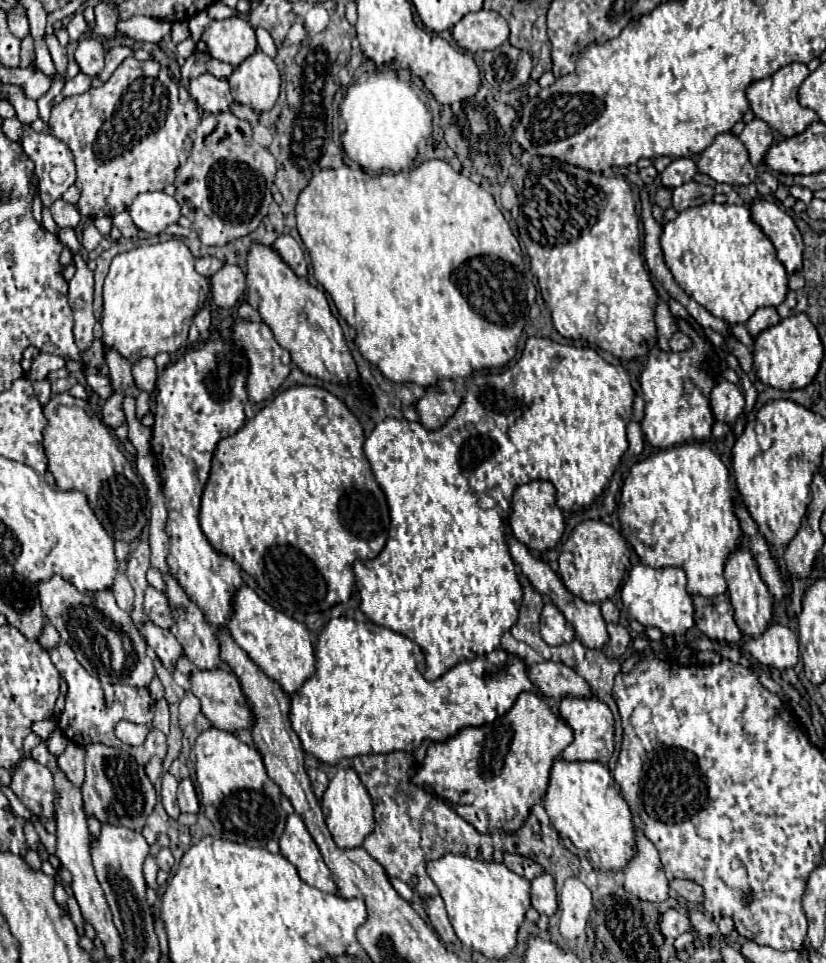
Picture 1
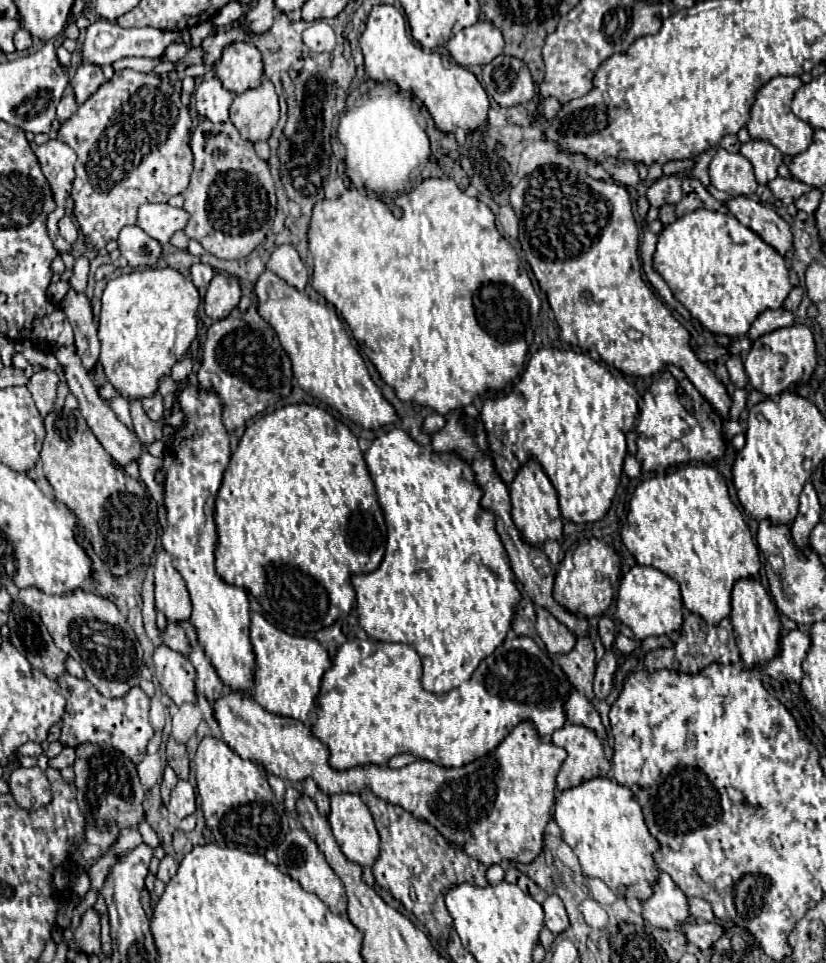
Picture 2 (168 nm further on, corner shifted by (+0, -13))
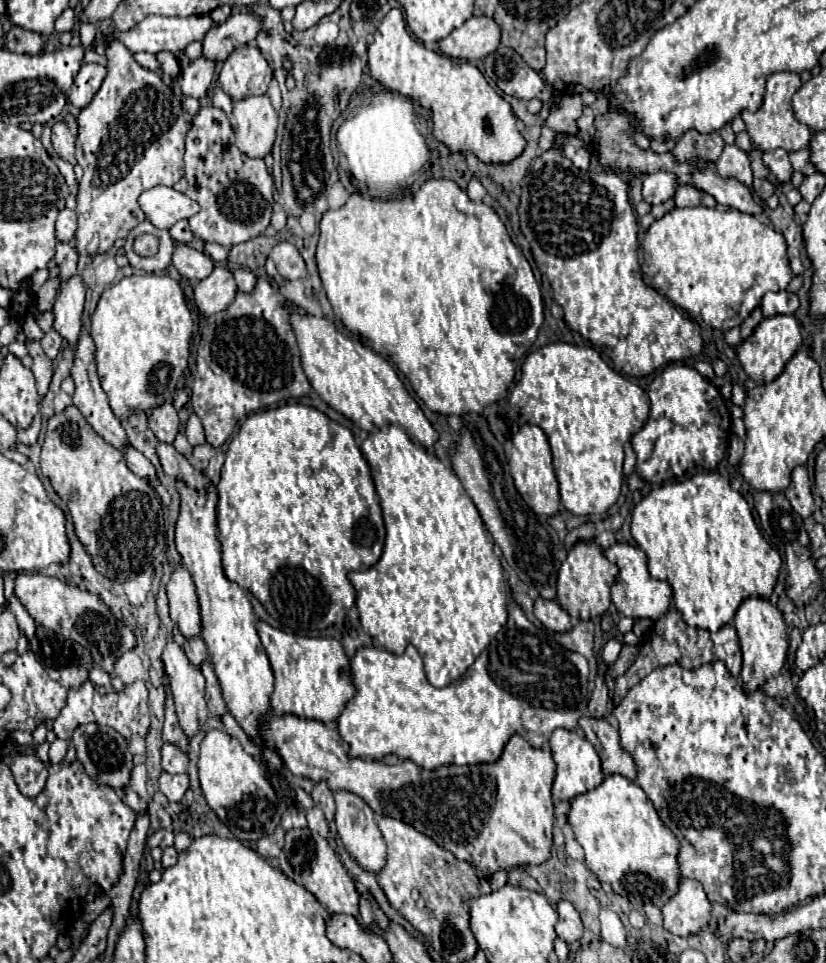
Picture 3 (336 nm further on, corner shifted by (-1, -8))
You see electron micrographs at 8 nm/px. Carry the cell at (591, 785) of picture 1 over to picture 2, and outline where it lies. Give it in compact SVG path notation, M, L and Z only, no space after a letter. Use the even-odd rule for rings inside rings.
M603 776L591 778L579 786L563 790L555 800L553 816L561 828L561 838L579 858L585 876L599 878L617 896L643 900L647 894L651 894L649 884L655 880L655 874L659 874L651 856L657 842L649 834L643 822L641 806L631 790Z

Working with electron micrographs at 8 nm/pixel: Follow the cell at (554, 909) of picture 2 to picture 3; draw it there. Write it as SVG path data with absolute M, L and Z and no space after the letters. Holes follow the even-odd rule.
M560 901L558 903L558 923L556 923L556 933L562 941L566 943L574 943L584 935L584 925L580 919L580 913L574 909L572 903L568 901Z

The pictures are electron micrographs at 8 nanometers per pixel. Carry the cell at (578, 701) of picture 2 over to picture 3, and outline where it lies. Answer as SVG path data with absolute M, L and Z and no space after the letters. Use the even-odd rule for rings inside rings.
M580 719L580 729L586 733L586 739L594 745L602 761L602 773L608 775L624 775L628 779L636 779L636 763L632 755L620 745L618 731L606 719Z

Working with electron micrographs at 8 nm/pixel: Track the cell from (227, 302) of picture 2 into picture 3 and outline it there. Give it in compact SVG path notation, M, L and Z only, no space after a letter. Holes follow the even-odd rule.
M214 267L214 271L202 279L194 289L194 301L204 317L226 309L236 295L236 281L230 269Z

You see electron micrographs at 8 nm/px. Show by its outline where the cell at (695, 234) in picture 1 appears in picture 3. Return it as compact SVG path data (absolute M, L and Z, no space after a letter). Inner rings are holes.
M702 205L686 209L674 207L662 219L656 219L646 231L642 255L642 273L650 279L650 285L658 293L666 295L672 305L684 309L696 321L704 321L706 325L720 331L738 327L752 313L752 309L760 305L764 293L786 289L792 279L782 233L772 229L770 223L736 209L718 211Z

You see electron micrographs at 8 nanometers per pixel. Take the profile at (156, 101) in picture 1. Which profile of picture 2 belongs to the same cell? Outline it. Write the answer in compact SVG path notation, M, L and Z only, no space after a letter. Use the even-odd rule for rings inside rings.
M129 68L115 72L109 82L105 82L69 120L61 124L57 138L77 152L77 176L73 180L71 198L75 200L75 218L85 234L87 246L97 250L105 248L109 240L117 238L123 226L135 224L137 208L143 202L169 202L171 196L181 194L187 188L193 170L193 152L189 148L191 132L193 118L169 80Z

